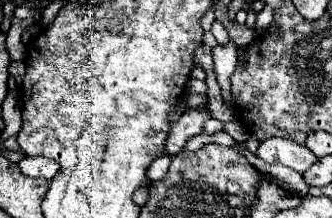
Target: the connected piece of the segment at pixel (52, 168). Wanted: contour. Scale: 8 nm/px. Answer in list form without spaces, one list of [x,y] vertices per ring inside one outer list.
[[[24,156],[18,166],[20,166],[22,174],[26,174],[26,176],[30,176],[30,178],[42,176],[42,178],[46,178],[46,180],[52,180],[54,174],[56,174],[58,168],[60,168],[58,162],[52,162],[52,160],[42,158],[42,156]]]

